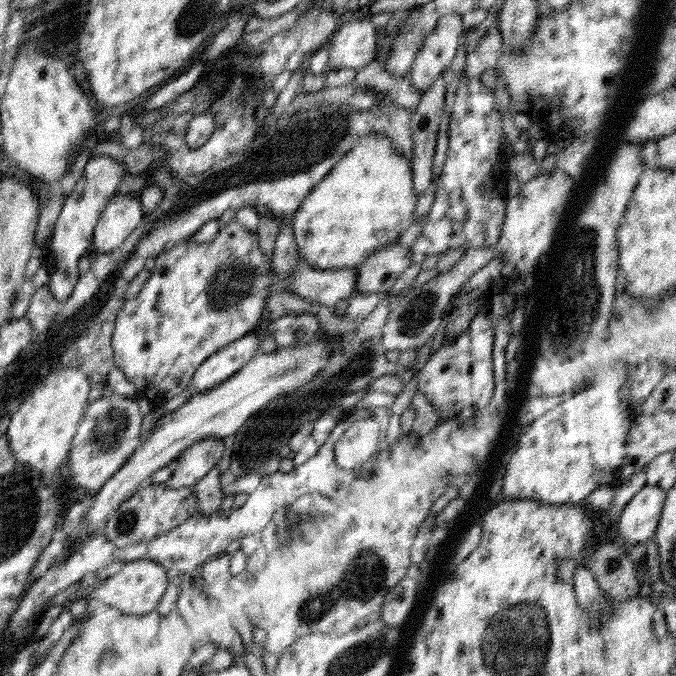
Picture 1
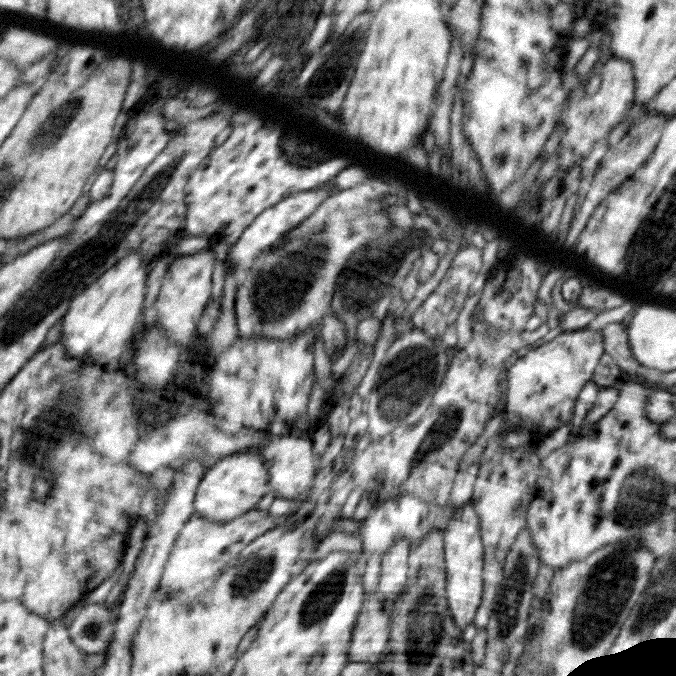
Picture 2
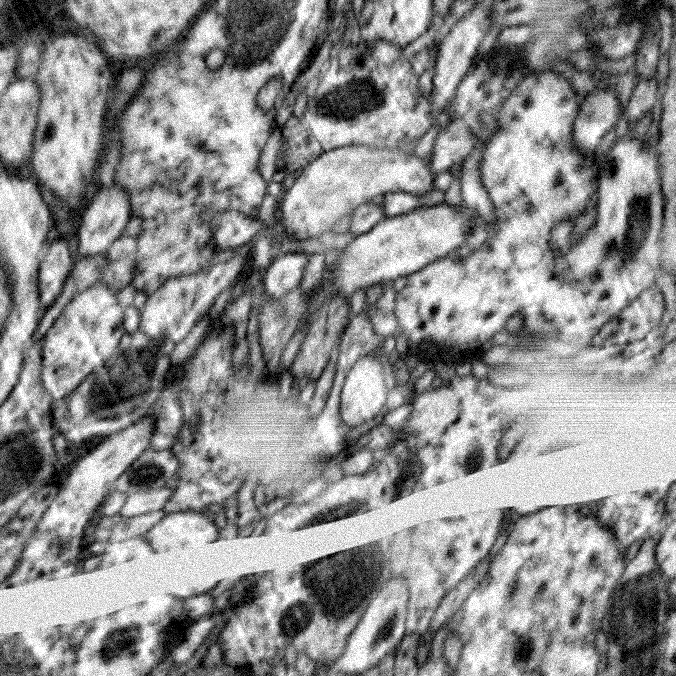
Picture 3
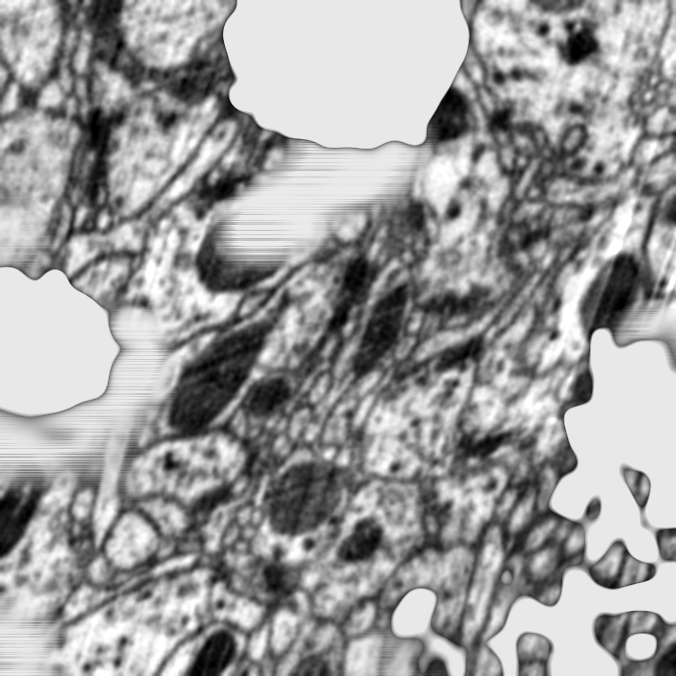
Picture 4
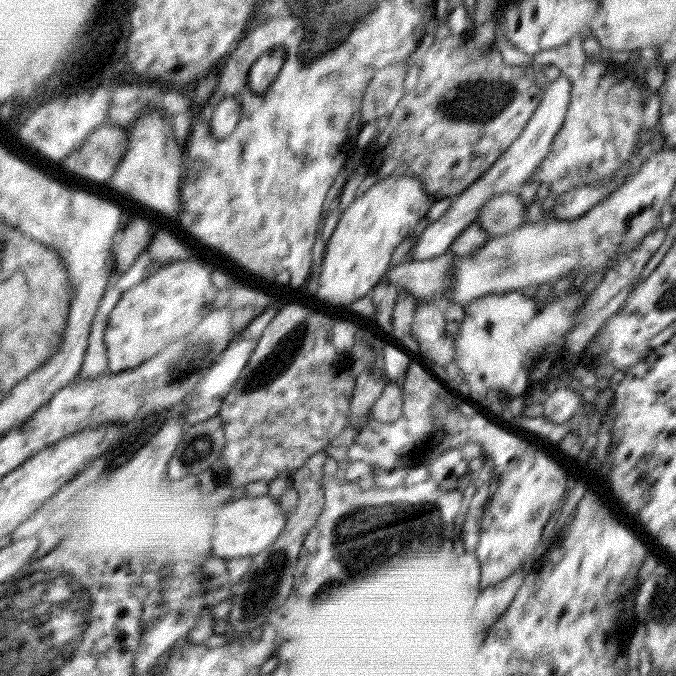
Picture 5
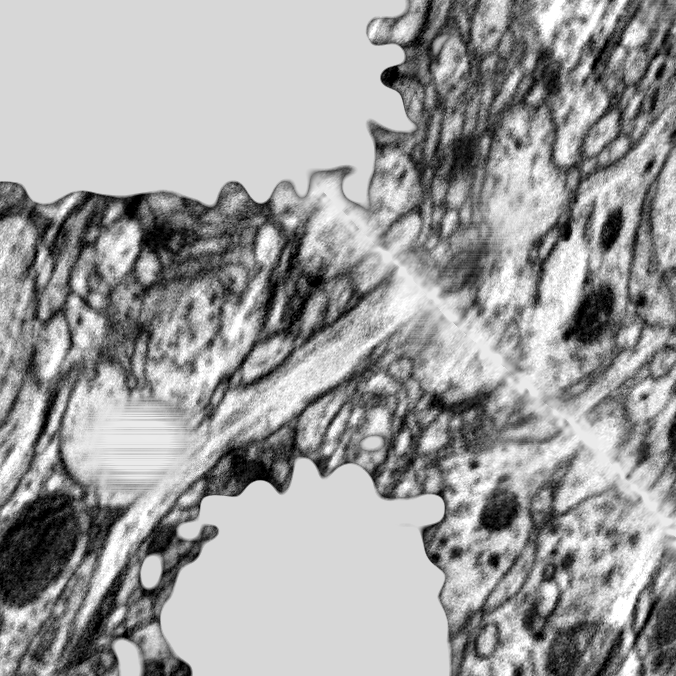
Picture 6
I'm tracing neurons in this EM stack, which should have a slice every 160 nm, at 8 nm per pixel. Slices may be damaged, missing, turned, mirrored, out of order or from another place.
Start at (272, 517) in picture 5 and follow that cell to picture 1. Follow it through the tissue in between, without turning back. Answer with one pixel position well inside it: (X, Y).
(136, 589)

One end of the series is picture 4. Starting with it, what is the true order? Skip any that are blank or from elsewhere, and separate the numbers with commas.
4, 2, 1, 6, 3, 5

